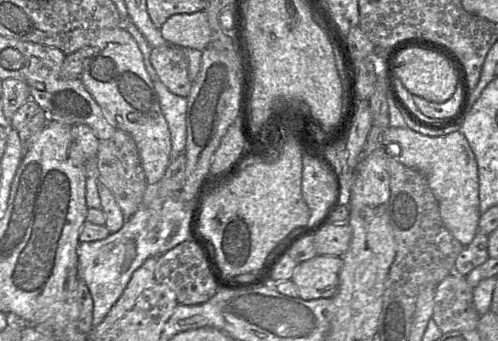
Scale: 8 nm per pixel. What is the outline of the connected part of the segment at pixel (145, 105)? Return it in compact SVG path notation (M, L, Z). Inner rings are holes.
M121 25L103 30L88 46L77 52L83 62L80 79L84 86L110 123L134 139L147 183L158 182L171 161L171 137L157 92L136 41Z

